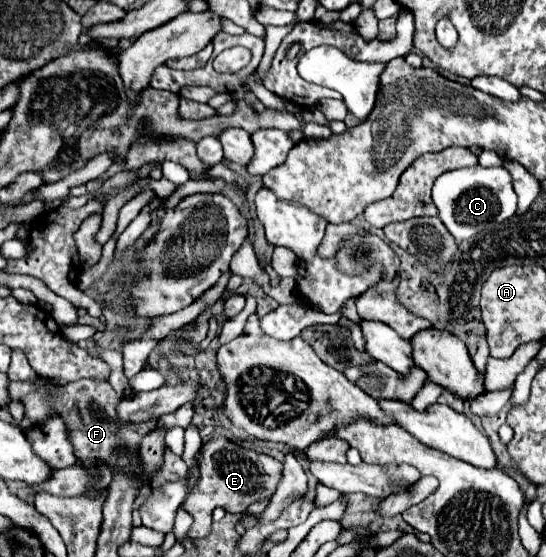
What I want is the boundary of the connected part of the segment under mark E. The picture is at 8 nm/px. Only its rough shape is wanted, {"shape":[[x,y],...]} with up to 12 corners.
{"shape":[[215,434],[183,502],[191,540],[211,512],[247,512],[271,498],[283,464]]}

